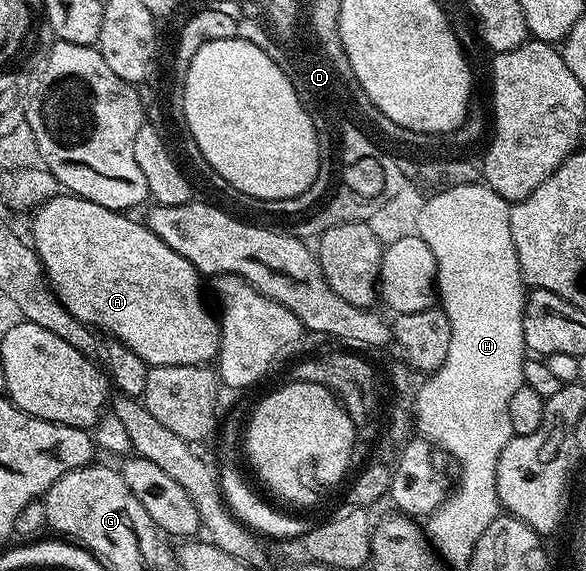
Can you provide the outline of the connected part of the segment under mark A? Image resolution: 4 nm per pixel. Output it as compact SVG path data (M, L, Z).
M57 194L50 197L44 204L35 209L36 217L32 220L32 236L30 235L30 243L40 256L41 262L44 264L44 275L48 278L48 283L55 292L57 298L60 299L62 306L66 308L78 320L89 326L93 330L101 332L113 332L115 339L119 343L124 344L145 361L148 366L190 366L191 364L207 365L209 362L217 359L220 350L220 325L217 317L208 313L206 305L200 301L200 280L201 273L197 272L190 262L186 262L186 258L182 258L182 254L174 254L174 250L170 250L170 246L166 246L166 242L162 242L158 238L158 234L154 234L148 229L147 223L131 220L131 215L124 212L115 212L106 206L98 206L98 202L90 202L81 196L71 194Z

